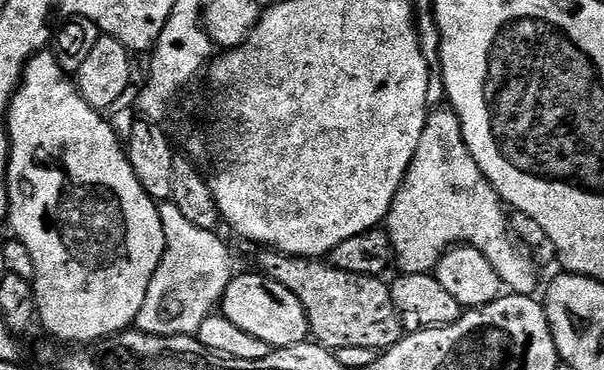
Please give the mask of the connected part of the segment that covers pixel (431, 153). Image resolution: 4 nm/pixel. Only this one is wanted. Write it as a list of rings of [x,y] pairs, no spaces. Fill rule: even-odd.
[[[435,108],[428,113],[421,140],[417,144],[417,152],[387,213],[385,229],[391,241],[394,265],[400,266],[398,269],[404,274],[432,273],[451,247],[472,246],[485,256],[485,260],[489,260],[489,264],[493,264],[497,276],[510,293],[534,295],[539,286],[536,263],[532,255],[524,252],[520,243],[513,237],[505,203],[491,181],[481,172],[477,160],[473,160],[465,144],[459,117],[450,108]]]

